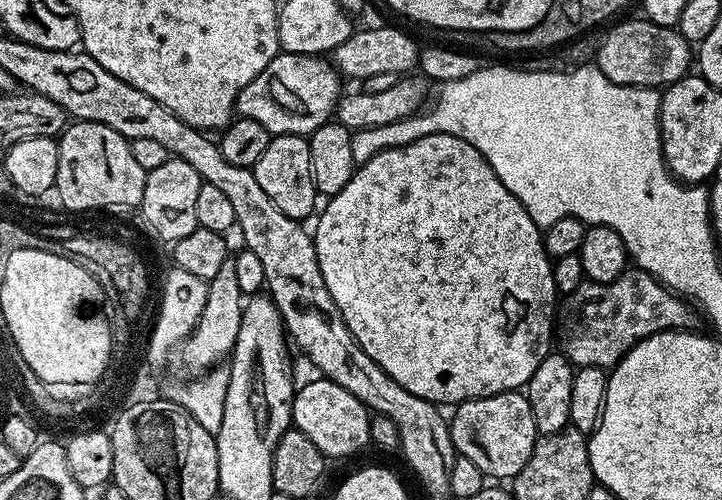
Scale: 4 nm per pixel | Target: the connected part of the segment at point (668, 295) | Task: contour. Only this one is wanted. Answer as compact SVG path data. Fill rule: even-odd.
M625 270L621 276L609 284L585 282L578 290L563 297L554 321L554 336L558 341L559 351L576 368L603 368L611 370L624 355L640 340L659 332L688 330L693 327L697 313L693 311L687 300L655 280L648 272Z

